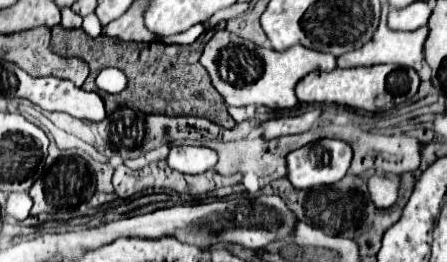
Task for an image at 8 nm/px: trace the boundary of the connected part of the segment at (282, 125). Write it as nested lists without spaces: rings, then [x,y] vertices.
[[[315,108],[311,112],[305,112],[301,116],[295,118],[275,118],[263,124],[263,136],[265,138],[279,138],[279,136],[287,136],[287,134],[301,134],[311,130],[311,126],[319,120],[321,110]]]

